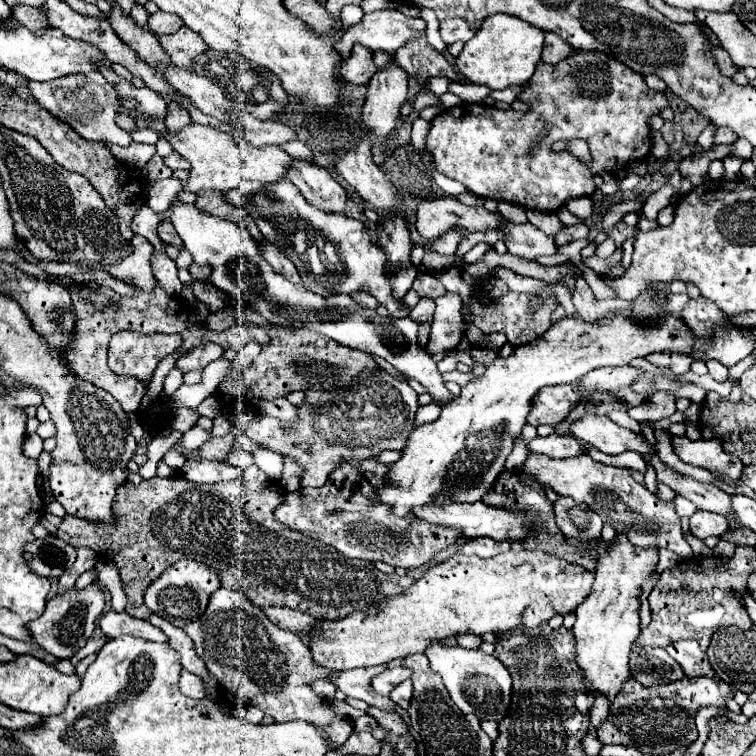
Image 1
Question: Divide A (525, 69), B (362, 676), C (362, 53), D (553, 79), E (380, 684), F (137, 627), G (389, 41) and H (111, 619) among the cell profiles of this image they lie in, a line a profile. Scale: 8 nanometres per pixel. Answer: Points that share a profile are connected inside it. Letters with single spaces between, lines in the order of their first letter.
A
B
C
D
E
F H
G

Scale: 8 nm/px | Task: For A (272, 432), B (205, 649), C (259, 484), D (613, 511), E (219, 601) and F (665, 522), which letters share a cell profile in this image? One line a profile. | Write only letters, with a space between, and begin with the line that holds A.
A
B E
C
D F

